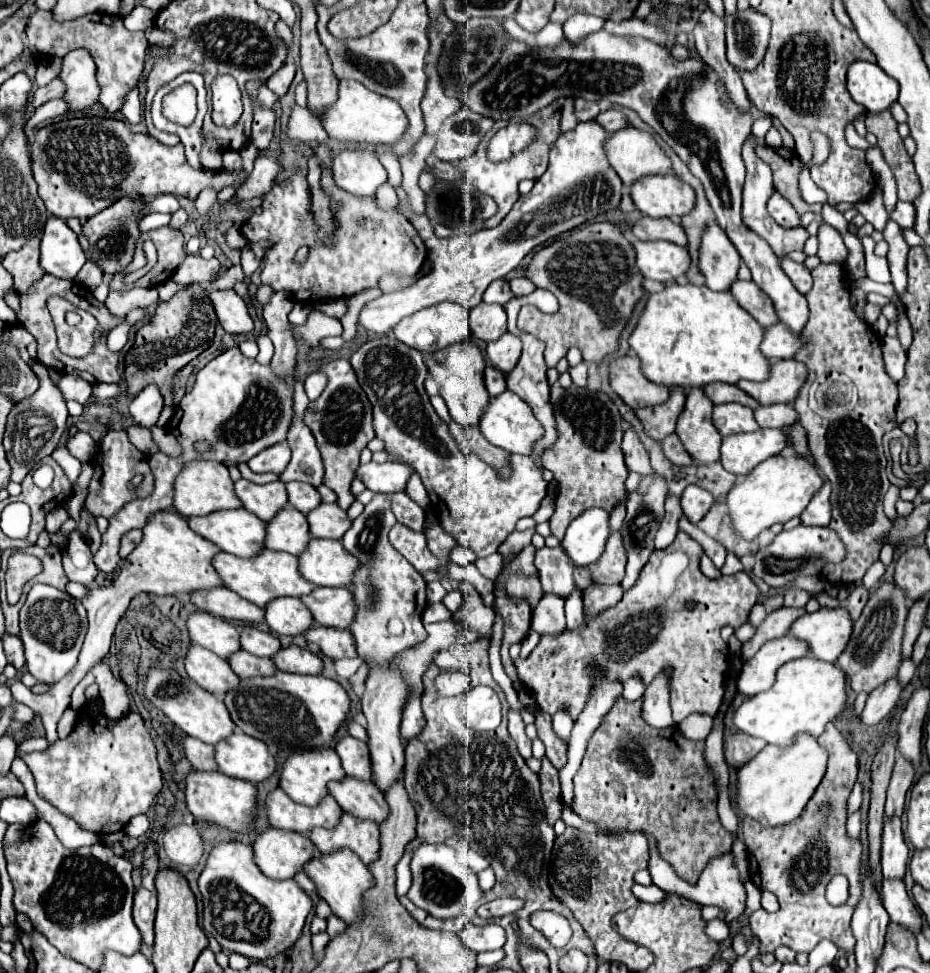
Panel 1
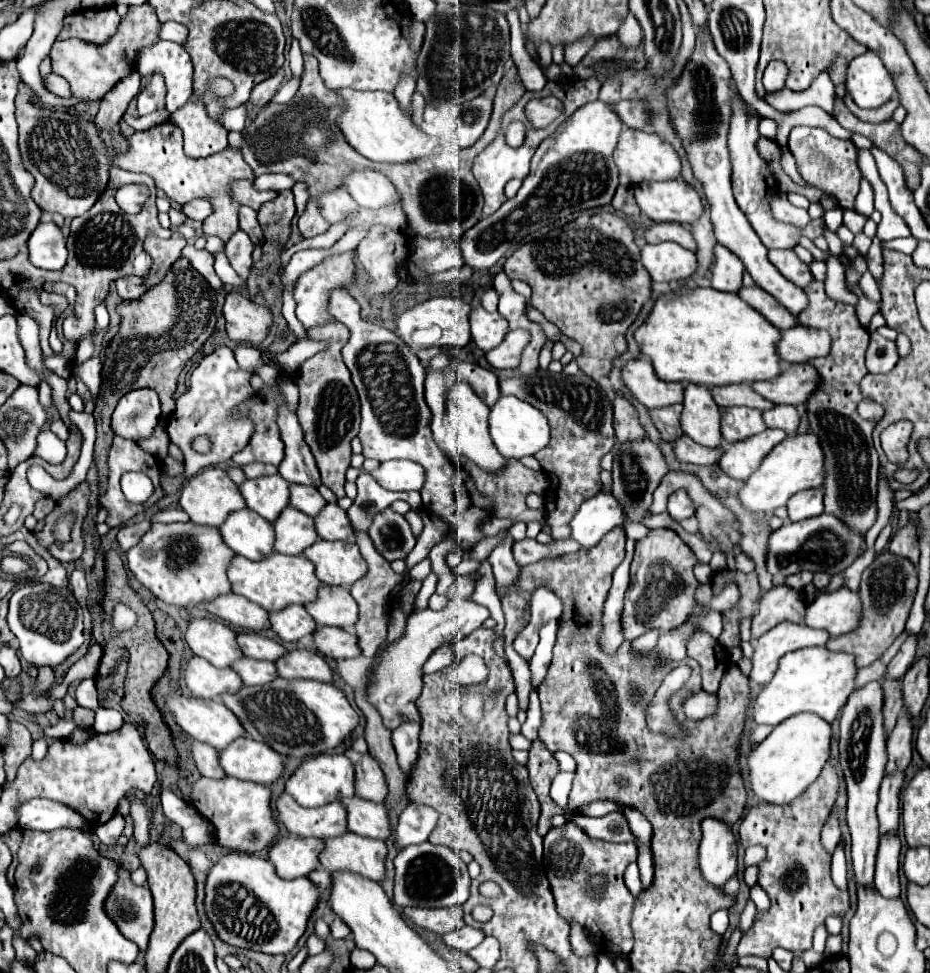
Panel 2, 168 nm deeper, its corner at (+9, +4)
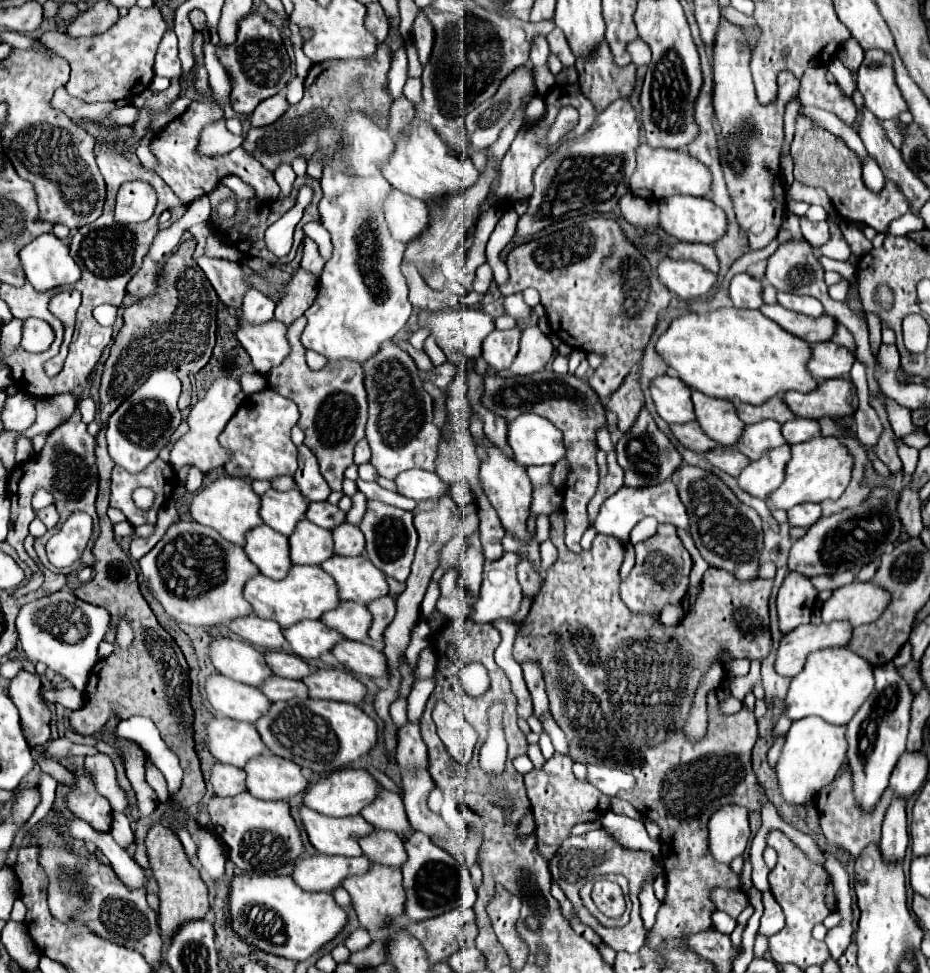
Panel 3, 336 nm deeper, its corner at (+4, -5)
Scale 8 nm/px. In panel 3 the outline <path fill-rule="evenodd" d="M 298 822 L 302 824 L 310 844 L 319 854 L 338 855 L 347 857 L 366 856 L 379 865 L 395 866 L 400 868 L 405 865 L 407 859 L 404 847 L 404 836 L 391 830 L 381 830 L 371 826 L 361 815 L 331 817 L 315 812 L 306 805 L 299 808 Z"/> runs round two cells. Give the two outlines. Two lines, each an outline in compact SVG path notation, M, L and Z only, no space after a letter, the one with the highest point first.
M306 805L299 809L297 820L319 854L347 857L363 855L359 839L375 829L363 816L324 816Z
M373 829L370 834L359 839L363 855L379 865L395 866L400 868L407 859L404 847L404 836L391 830Z

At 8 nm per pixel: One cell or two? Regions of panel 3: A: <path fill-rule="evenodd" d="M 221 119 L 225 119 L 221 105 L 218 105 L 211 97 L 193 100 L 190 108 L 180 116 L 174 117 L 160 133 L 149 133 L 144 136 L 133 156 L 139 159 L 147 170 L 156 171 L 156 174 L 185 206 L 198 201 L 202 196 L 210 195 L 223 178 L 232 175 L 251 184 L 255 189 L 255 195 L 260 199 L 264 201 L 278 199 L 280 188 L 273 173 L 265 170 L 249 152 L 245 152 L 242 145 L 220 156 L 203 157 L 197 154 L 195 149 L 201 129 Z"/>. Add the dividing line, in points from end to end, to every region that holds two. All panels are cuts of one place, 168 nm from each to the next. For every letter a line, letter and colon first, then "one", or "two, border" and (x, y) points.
A: two, border (154, 134), (148, 145), (151, 154), (155, 158), (154, 170)

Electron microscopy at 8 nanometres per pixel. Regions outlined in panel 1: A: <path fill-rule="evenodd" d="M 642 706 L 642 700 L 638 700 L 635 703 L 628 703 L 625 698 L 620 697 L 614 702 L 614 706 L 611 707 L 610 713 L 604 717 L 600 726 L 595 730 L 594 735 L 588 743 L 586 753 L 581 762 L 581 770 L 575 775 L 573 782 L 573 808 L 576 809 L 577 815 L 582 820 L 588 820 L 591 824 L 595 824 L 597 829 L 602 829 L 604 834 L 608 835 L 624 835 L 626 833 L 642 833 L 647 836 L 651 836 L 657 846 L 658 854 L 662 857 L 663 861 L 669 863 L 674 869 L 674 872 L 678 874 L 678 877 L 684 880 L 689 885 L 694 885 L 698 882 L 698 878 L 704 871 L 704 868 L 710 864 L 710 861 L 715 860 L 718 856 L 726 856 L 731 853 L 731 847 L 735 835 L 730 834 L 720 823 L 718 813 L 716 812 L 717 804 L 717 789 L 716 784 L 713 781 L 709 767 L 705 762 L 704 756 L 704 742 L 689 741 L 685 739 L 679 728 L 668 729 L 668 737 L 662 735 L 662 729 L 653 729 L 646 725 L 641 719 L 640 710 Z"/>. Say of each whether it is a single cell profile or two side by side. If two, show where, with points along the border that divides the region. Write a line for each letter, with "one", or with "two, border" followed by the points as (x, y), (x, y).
A: one

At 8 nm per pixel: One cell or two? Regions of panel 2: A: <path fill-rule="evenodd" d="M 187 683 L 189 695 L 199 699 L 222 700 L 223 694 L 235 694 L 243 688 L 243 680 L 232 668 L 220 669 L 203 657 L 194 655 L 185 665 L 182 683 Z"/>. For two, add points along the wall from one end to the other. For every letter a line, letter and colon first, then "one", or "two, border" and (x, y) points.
A: one

